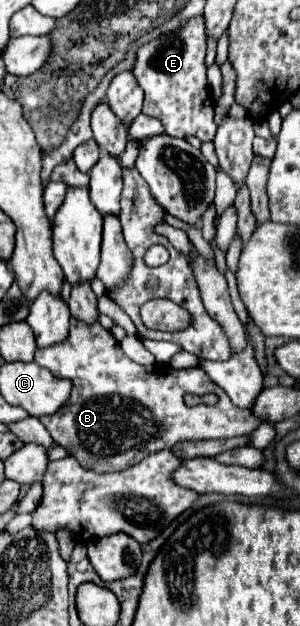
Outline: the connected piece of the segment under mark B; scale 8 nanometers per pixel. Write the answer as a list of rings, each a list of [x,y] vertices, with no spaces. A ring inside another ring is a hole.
[[[71,318],[69,336],[61,344],[37,348],[35,362],[51,370],[57,378],[73,380],[73,392],[65,408],[39,420],[59,446],[95,472],[119,472],[149,452],[171,448],[183,440],[247,436],[261,424],[249,410],[237,408],[221,388],[209,384],[199,368],[175,370],[169,364],[141,366],[133,362],[99,322],[85,324]],[[209,392],[219,396],[215,406],[187,406],[183,402],[187,394],[205,396]]]

